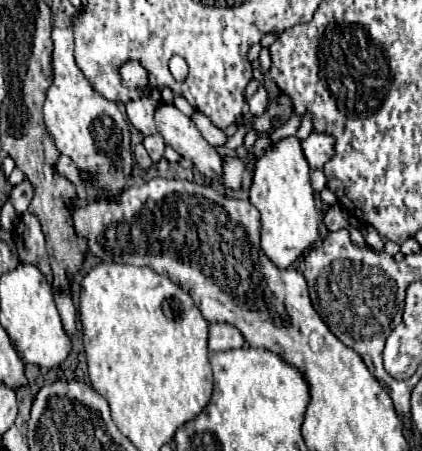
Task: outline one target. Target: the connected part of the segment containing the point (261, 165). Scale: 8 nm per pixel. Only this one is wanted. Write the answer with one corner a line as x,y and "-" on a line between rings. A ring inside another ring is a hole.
293,136
279,140
273,152
267,152
257,160
253,170
249,200
261,214
261,248
267,258
283,270
291,268
303,252
319,242
319,212
309,176
311,170
305,162
301,142

